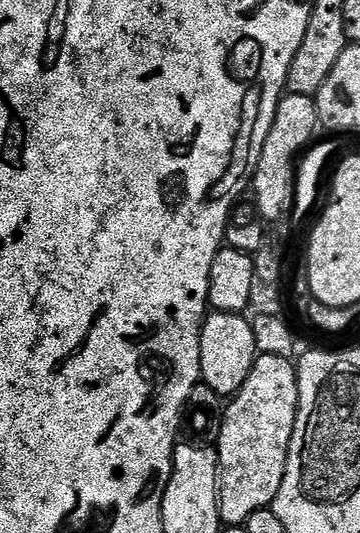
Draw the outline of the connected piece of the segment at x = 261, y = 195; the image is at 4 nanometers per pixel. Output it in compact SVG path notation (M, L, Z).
M303 94L282 95L275 110L275 122L271 122L267 142L263 142L263 154L259 154L259 166L251 181L251 196L257 201L262 220L272 222L285 218L285 208L289 208L290 200L296 198L297 180L293 176L293 166L295 170L299 157L310 147L309 139L316 132L319 132L316 99Z

